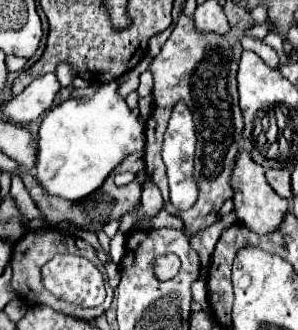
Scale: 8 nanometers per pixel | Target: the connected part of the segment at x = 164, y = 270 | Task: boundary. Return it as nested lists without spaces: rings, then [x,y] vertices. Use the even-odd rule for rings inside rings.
[[[174,254],[158,256],[154,260],[154,271],[158,279],[170,279],[180,271],[180,259]]]

